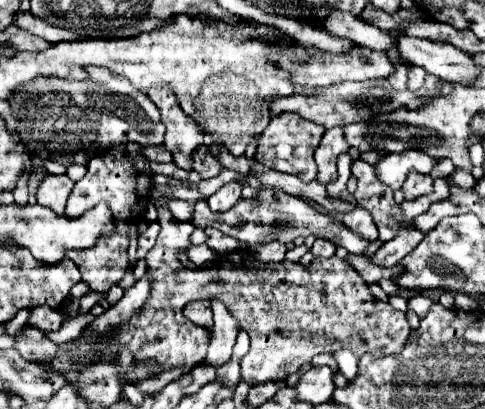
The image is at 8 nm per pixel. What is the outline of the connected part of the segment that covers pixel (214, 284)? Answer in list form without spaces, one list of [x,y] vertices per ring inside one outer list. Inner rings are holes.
[[[242,250],[230,254],[230,260],[222,258],[204,270],[190,270],[176,258],[168,256],[162,256],[160,262],[148,260],[150,256],[146,254],[148,272],[154,274],[150,282],[150,298],[146,306],[126,324],[112,334],[92,332],[92,344],[80,342],[80,338],[66,344],[56,344],[46,338],[44,332],[24,326],[16,334],[16,350],[20,356],[34,364],[52,364],[54,360],[92,364],[118,362],[118,354],[126,348],[136,362],[154,360],[160,372],[184,368],[188,374],[194,366],[206,360],[210,332],[184,318],[182,310],[188,302],[212,298],[226,306],[226,310],[236,318],[238,328],[246,330],[252,340],[250,352],[240,364],[242,380],[248,386],[282,382],[302,364],[312,362],[316,354],[334,354],[336,350],[344,348],[352,350],[358,358],[366,352],[376,358],[398,354],[412,332],[406,314],[378,300],[368,290],[368,284],[354,270],[354,266],[338,256],[314,258],[310,270],[294,266],[287,260],[279,263],[260,262],[250,252],[244,254]],[[42,354],[50,354],[50,360],[44,360]]]

